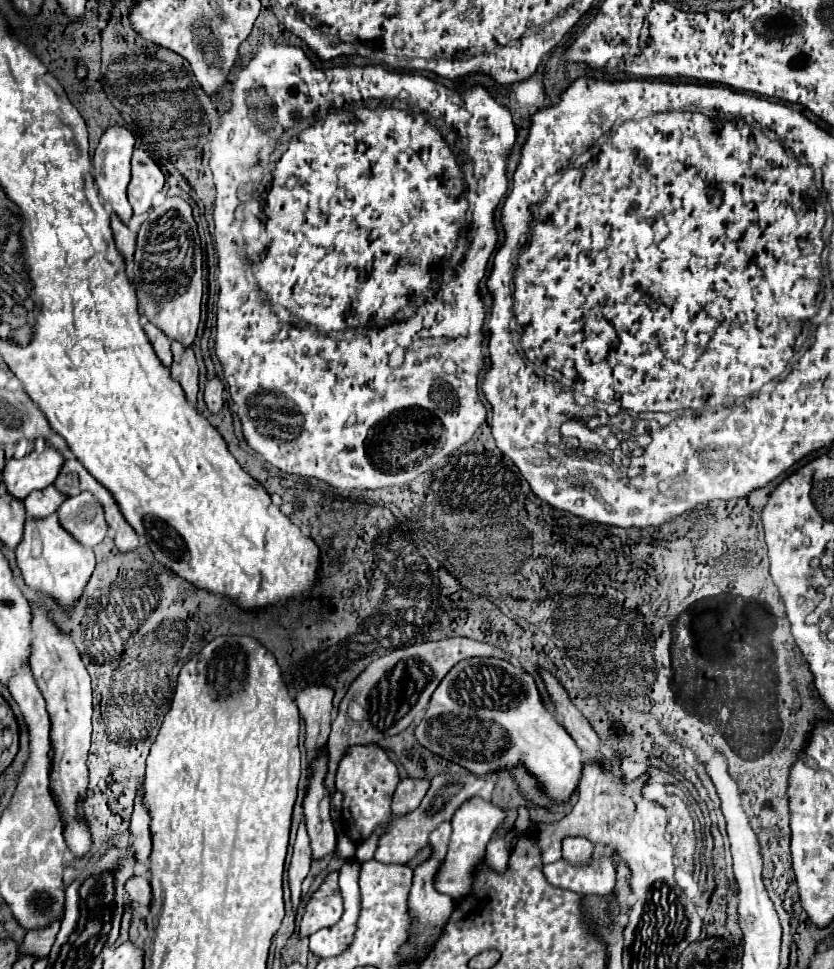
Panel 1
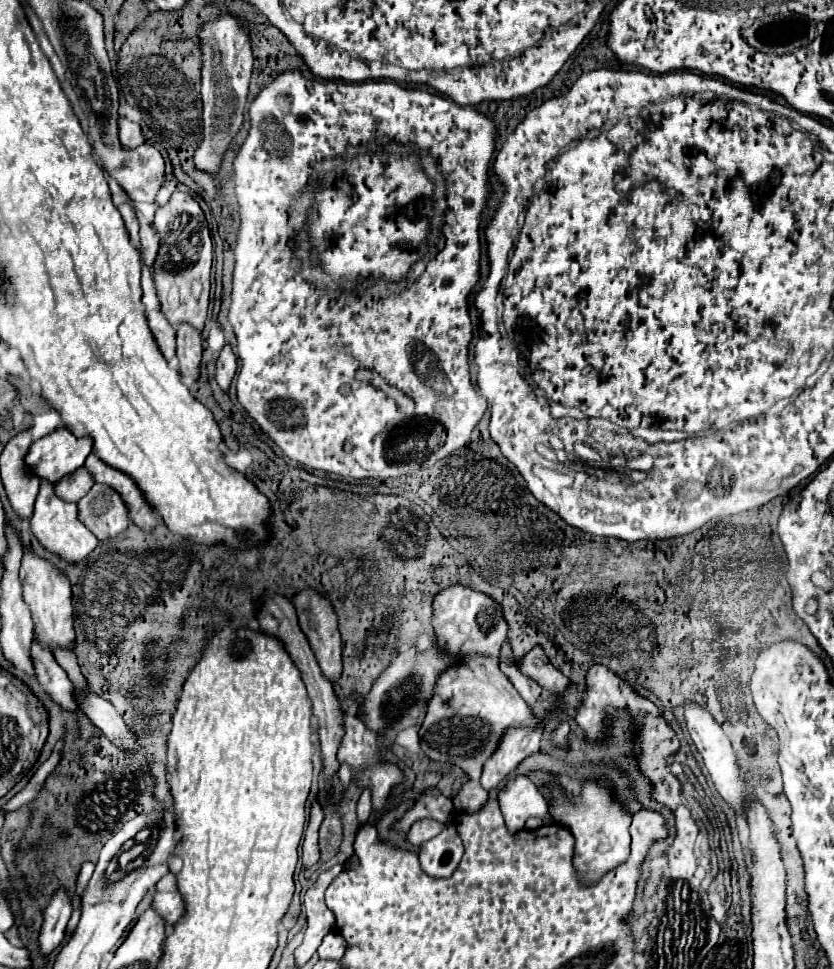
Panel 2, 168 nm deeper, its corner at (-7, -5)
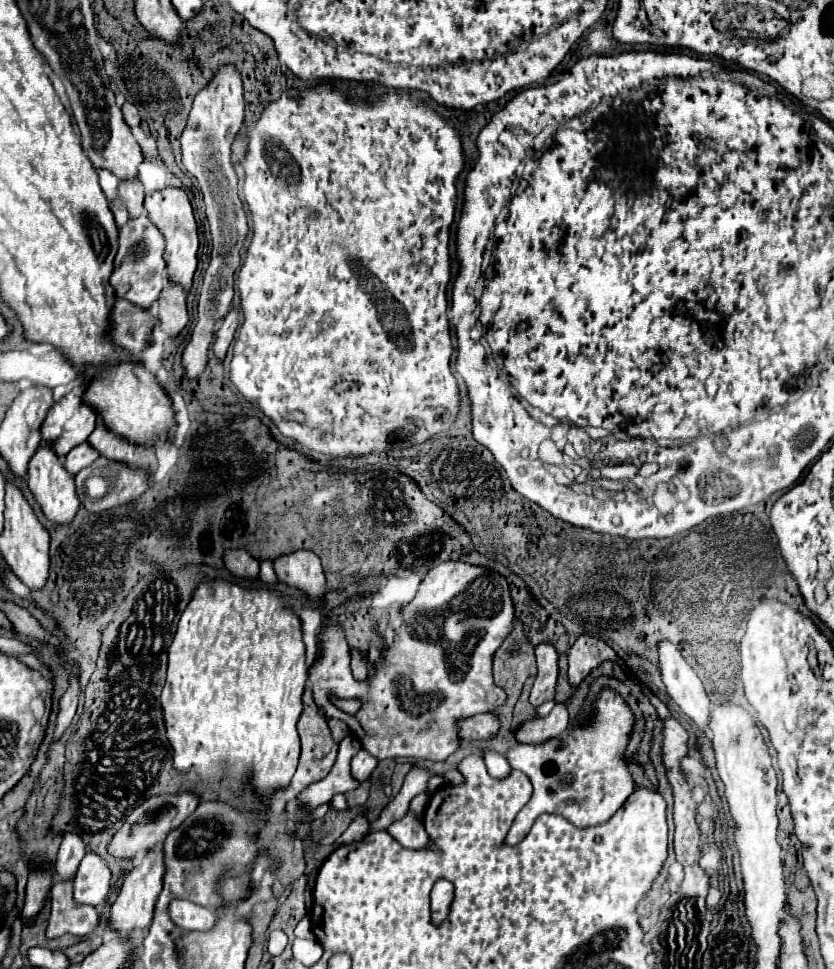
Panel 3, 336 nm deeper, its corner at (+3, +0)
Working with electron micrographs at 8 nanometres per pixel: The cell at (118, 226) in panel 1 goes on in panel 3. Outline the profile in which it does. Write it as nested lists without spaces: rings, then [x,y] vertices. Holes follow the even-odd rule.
[[[139,177],[131,179],[131,183],[123,183],[119,181],[119,197],[125,201],[131,219],[139,217],[143,213],[143,199],[145,199],[145,189],[143,183],[139,181]]]

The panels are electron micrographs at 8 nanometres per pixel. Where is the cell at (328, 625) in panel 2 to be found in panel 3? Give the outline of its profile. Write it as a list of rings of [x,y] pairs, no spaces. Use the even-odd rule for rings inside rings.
[[[307,549],[279,555],[277,559],[273,559],[273,567],[281,581],[301,589],[309,599],[319,599],[323,597],[323,593],[327,593],[321,561]]]

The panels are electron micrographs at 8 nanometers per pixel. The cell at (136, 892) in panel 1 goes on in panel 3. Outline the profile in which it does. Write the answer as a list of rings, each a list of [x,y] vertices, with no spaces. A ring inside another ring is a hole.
[[[175,899],[169,905],[169,915],[175,925],[183,927],[185,931],[209,931],[215,925],[217,911],[211,907],[203,907],[191,901]]]

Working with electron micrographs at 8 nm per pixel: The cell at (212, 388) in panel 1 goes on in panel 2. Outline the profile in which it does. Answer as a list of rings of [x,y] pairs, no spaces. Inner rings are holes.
[[[225,346],[217,358],[217,368],[215,368],[215,382],[221,386],[223,392],[229,390],[235,370],[237,370],[237,358],[235,358],[231,346]]]

